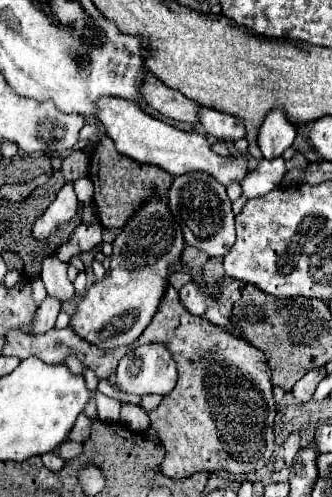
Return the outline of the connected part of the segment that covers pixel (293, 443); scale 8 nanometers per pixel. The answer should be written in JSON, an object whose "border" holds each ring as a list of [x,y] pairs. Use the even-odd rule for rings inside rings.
{"border":[[[295,430],[295,432],[291,432],[291,434],[285,438],[285,442],[283,442],[283,460],[285,460],[287,468],[291,468],[291,464],[293,464],[293,456],[295,456],[295,454],[299,452],[299,448],[301,448],[299,440],[301,440],[299,430]]]}

